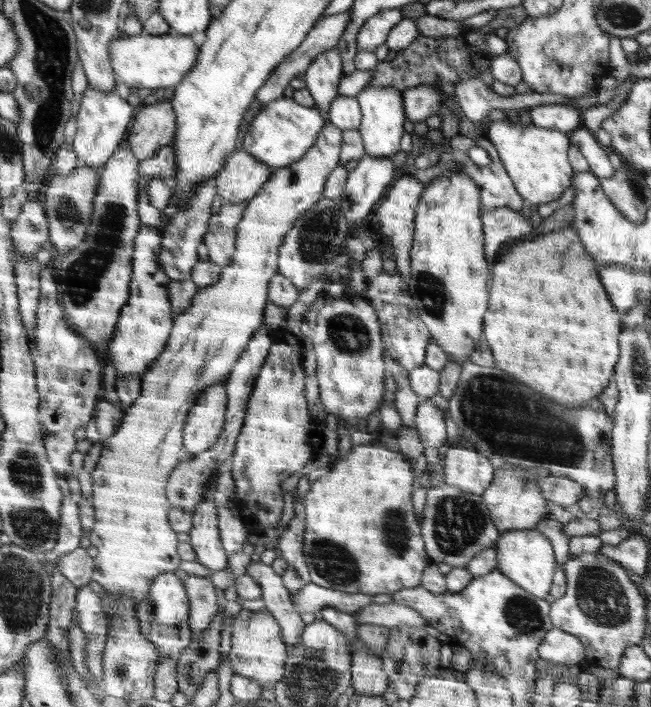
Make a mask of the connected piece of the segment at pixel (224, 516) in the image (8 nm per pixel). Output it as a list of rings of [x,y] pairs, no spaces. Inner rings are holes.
[[[223,504],[218,506],[218,532],[228,556],[243,549],[248,534],[247,526],[238,514]]]

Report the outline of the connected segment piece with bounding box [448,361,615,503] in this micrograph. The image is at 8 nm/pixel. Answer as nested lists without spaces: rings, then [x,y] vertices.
[[[471,361],[462,364],[460,383],[448,401],[450,420],[461,430],[461,444],[476,448],[476,451],[490,459],[502,460],[498,466],[508,462],[533,471],[539,467],[546,468],[550,475],[578,482],[585,489],[585,495],[598,503],[604,499],[606,492],[615,488],[615,468],[612,468],[610,456],[610,432],[614,431],[612,418],[605,412],[603,402],[592,400],[592,404],[586,404],[584,408],[568,410],[552,402],[548,396],[534,392],[526,384],[516,382],[516,378],[512,378],[508,372],[496,366],[490,368]]]

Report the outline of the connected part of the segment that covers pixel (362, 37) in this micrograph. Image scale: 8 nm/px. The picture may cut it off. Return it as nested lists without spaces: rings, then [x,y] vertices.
[[[394,8],[381,11],[379,15],[366,19],[356,37],[358,51],[370,50],[370,52],[375,52],[378,46],[386,43],[392,27],[396,26],[403,18],[400,8]]]

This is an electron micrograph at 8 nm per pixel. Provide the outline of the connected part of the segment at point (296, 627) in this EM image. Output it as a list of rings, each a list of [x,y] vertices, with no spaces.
[[[251,561],[246,567],[246,575],[252,576],[260,588],[262,588],[261,598],[265,602],[268,610],[278,622],[282,630],[283,640],[292,646],[302,638],[305,630],[305,624],[290,600],[290,592],[284,586],[280,574],[268,564],[262,561]]]

